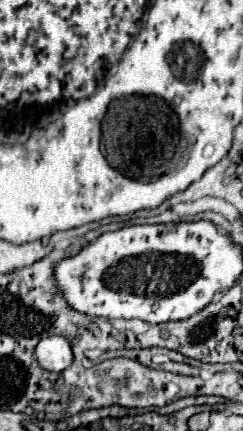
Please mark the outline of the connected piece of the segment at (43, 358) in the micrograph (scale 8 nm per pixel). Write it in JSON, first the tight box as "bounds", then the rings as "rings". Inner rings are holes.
{"bounds":[34,335,72,373],"rings":[[[54,335],[54,337],[42,339],[36,345],[34,357],[36,357],[36,361],[42,369],[60,373],[66,367],[70,367],[70,363],[72,363],[72,349],[70,349],[70,343],[64,337]]]}

